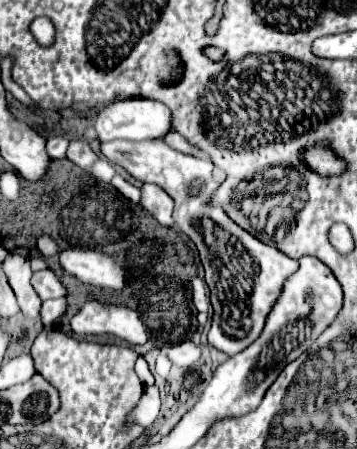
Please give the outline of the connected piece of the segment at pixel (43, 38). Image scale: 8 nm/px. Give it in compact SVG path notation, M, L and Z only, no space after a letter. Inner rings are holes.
M38 17L32 23L32 33L36 41L40 41L40 45L50 45L54 41L54 25L46 17Z

